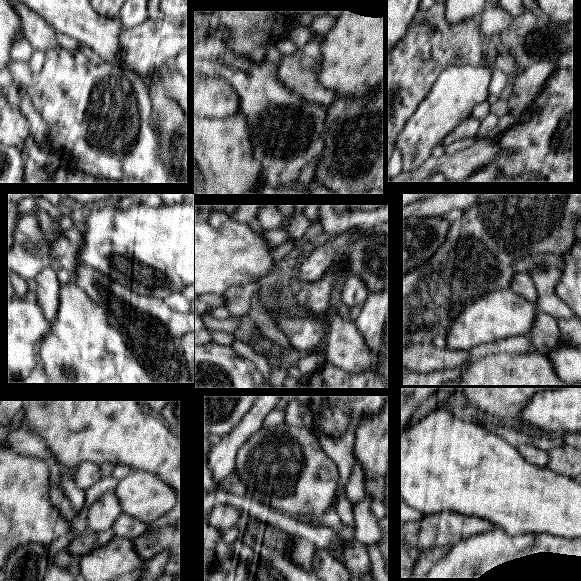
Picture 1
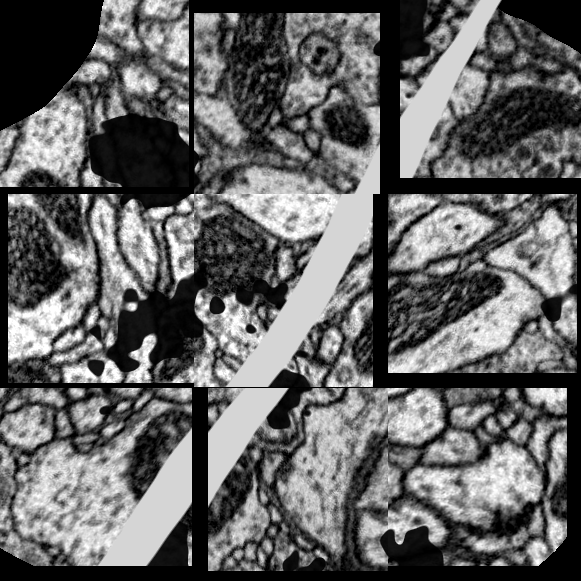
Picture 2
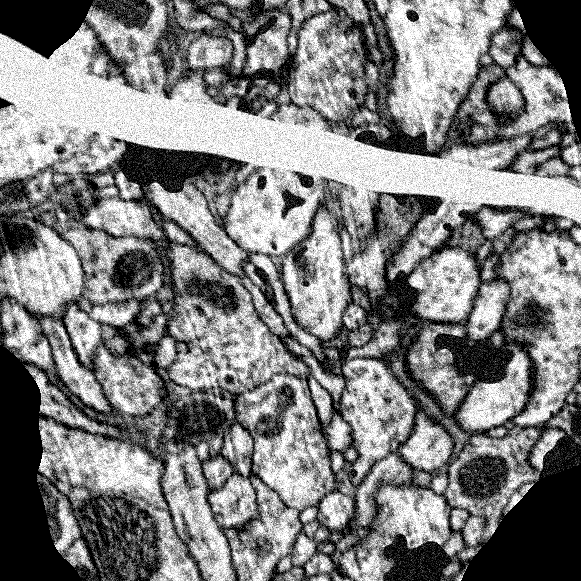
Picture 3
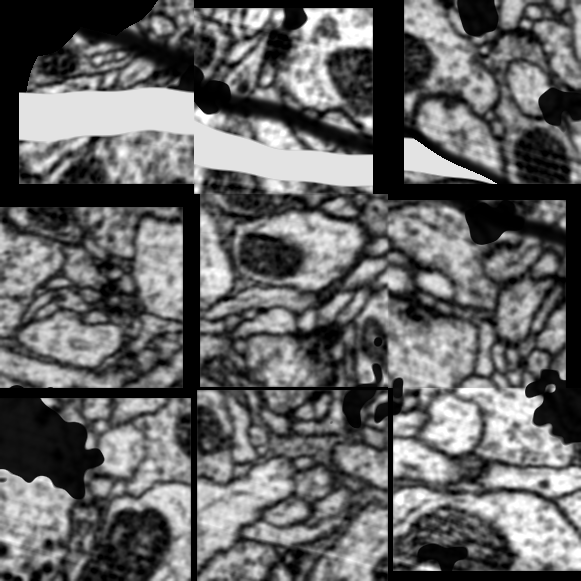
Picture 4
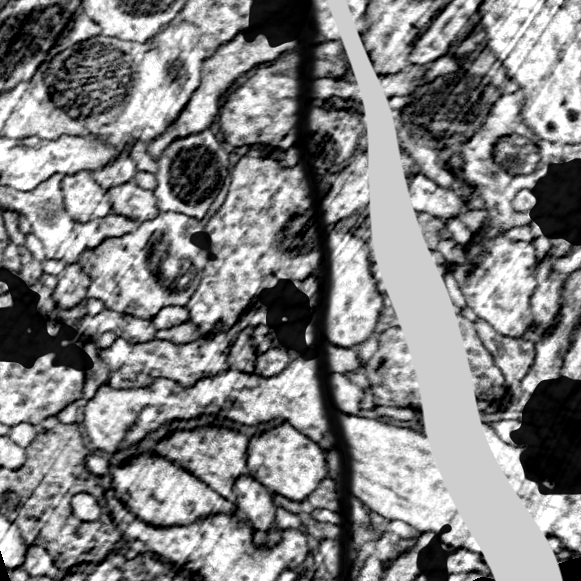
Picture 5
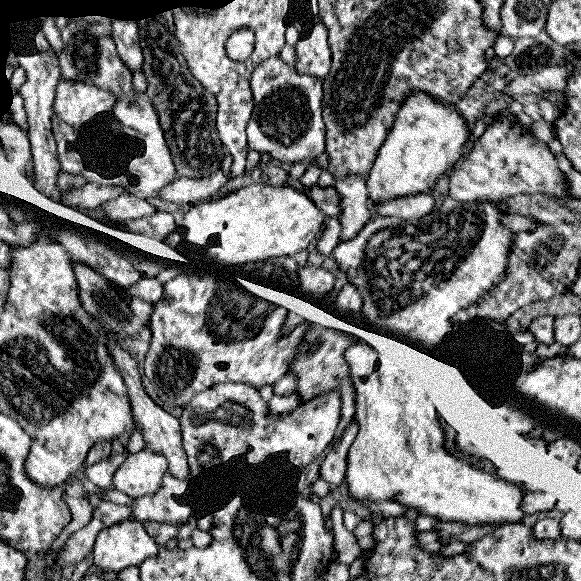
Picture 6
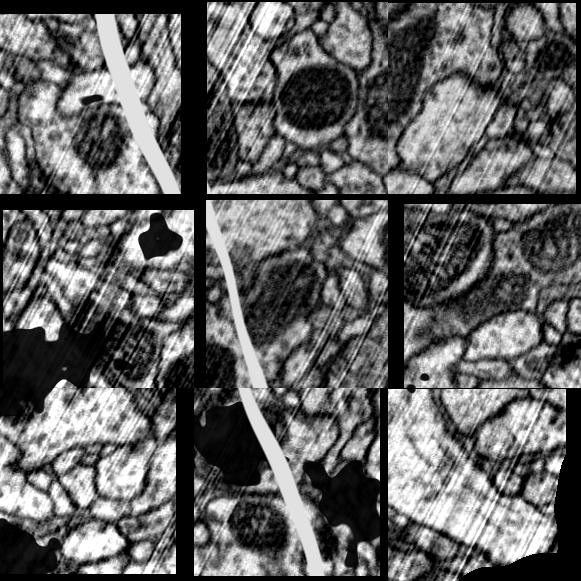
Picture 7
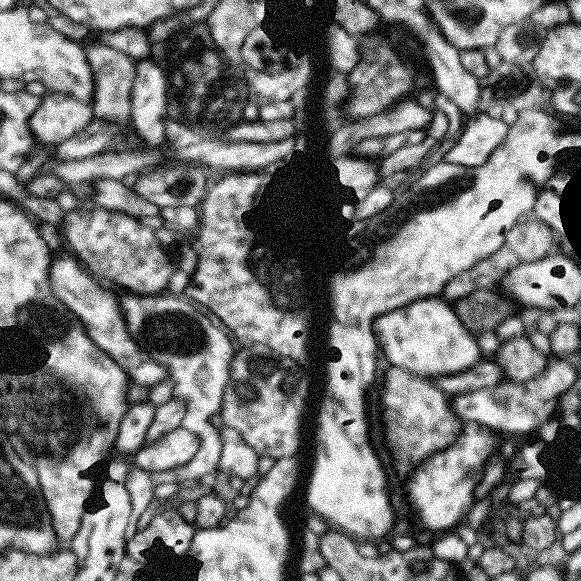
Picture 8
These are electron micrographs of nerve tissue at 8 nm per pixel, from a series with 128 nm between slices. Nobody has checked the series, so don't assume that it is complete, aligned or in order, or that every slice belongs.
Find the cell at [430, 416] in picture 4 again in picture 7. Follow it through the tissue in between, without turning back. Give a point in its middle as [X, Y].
[121, 476]

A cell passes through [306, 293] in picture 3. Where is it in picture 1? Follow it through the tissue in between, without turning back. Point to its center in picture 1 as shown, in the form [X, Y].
[455, 94]

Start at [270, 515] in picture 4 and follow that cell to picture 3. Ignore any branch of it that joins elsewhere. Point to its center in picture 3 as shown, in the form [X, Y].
[85, 331]

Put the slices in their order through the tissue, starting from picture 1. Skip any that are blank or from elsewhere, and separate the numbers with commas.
1, 7, 6, 2, 8, 5, 3, 4

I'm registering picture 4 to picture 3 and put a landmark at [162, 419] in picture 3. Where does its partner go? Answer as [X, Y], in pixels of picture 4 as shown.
[351, 467]

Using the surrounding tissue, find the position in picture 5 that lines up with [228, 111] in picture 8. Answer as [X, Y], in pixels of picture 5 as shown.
[431, 142]

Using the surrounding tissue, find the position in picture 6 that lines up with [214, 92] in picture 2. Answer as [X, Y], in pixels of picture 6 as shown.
[156, 156]

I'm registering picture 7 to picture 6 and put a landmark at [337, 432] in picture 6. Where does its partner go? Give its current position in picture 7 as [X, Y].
[346, 441]

